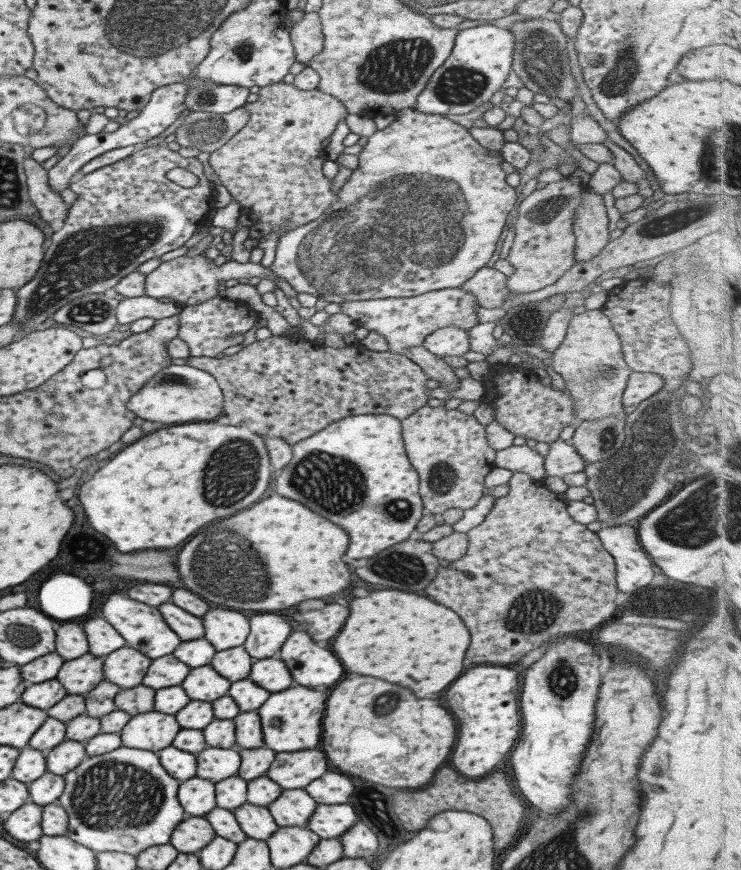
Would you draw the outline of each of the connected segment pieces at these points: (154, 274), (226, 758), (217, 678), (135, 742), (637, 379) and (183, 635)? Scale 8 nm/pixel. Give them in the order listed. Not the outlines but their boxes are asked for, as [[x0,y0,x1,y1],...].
[[145,254,277,307],[196,746,241,783],[181,665,231,702],[119,710,181,752],[622,373,665,406],[158,601,205,642]]

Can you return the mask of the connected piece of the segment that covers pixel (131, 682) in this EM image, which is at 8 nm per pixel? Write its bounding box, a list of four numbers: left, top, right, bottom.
[103,646,151,689]

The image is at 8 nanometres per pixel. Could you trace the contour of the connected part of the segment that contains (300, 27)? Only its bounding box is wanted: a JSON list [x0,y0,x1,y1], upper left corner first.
[290,13,324,67]

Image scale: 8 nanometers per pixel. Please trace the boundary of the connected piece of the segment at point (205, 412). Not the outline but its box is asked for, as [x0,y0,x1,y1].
[127,365,223,424]

